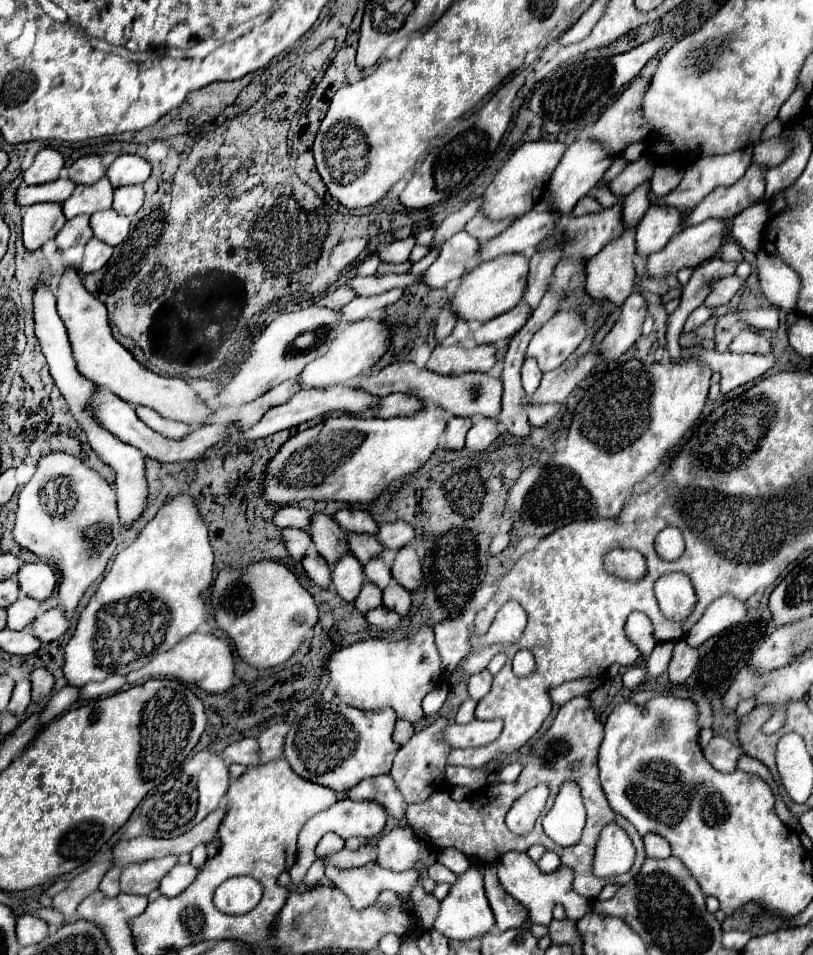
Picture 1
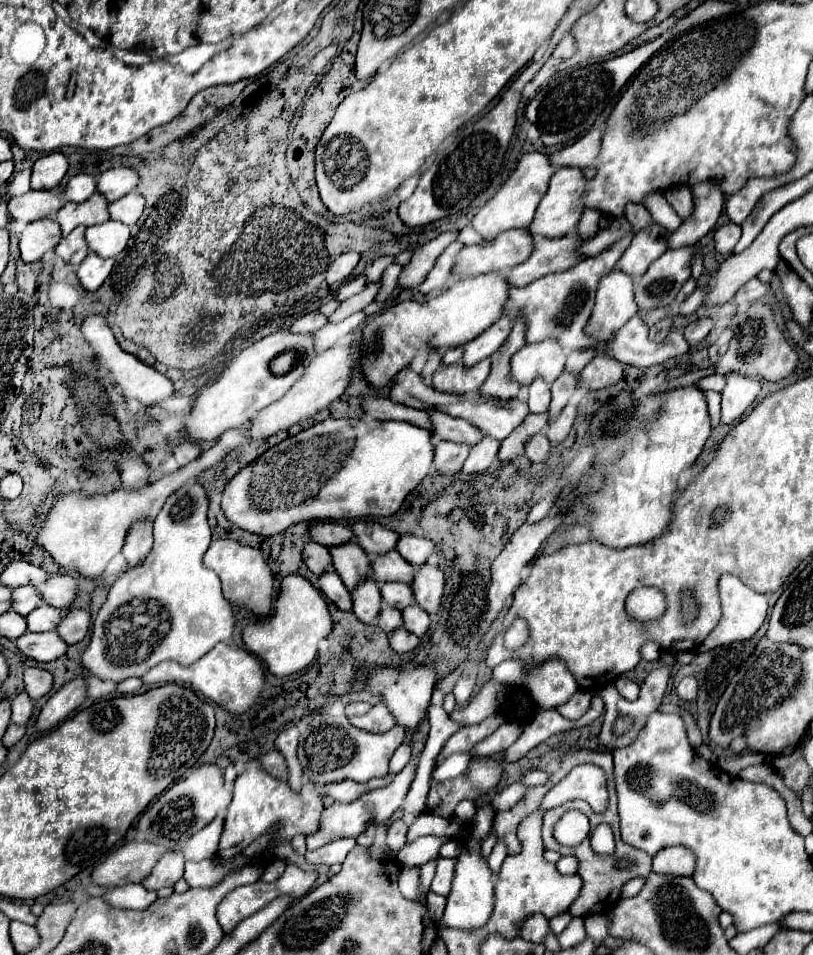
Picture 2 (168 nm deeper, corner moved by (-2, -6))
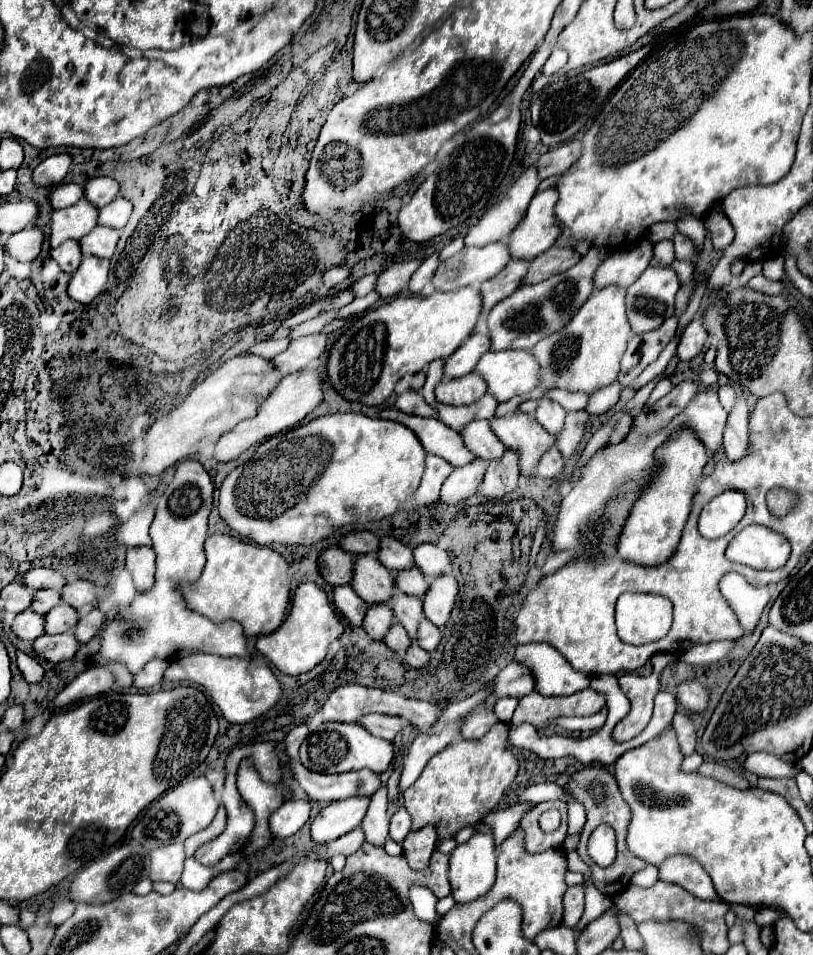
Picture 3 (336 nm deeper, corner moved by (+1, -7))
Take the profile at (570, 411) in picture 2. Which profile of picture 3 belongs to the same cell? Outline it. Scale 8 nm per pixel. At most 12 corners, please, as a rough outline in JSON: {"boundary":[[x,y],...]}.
{"boundary":[[586,410],[566,414],[566,424],[556,436],[564,458],[578,448]]}

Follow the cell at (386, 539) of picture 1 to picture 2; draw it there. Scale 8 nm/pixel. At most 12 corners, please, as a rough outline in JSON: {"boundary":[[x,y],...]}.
{"boundary":[[403,535],[397,551],[421,567],[435,553],[435,543],[417,535]]}

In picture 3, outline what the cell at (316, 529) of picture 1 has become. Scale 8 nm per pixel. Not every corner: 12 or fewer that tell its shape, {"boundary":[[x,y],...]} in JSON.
{"boundary":[[376,556],[354,560],[350,586],[366,604],[388,602],[392,572]]}

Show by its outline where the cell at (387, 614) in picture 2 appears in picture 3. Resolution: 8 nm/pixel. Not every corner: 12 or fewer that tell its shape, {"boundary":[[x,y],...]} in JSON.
{"boundary":[[394,622],[386,634],[386,644],[404,654],[412,644],[402,624]]}

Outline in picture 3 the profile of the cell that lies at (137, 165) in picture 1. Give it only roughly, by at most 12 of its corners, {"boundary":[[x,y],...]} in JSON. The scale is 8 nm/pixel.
{"boundary":[[110,176],[92,178],[84,196],[104,208],[120,192],[120,184]]}

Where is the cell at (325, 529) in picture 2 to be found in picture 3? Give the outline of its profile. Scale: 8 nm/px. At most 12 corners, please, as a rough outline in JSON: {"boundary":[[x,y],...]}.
{"boundary":[[348,532],[338,546],[352,554],[378,550],[372,532]]}

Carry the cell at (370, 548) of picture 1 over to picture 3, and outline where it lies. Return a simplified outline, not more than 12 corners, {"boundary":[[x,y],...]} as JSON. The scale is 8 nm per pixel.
{"boundary":[[416,566],[396,572],[398,590],[424,596],[428,580]]}

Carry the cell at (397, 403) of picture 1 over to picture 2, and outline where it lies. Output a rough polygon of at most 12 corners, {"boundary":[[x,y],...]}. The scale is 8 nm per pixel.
{"boundary":[[429,411],[435,439],[477,445],[483,433],[465,419]]}

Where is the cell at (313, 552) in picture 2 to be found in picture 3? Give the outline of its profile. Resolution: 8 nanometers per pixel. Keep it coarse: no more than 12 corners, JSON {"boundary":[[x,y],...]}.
{"boundary":[[338,546],[318,558],[322,578],[330,586],[350,584],[354,556]]}

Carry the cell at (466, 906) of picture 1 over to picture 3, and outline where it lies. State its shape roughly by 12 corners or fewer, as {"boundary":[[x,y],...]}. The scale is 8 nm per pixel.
{"boundary":[[492,834],[454,848],[448,880],[456,904],[486,896],[494,884]]}

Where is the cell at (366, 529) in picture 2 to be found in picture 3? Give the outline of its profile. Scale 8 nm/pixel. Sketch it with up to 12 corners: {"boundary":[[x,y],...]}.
{"boundary":[[380,536],[376,558],[388,570],[414,566],[412,548]]}

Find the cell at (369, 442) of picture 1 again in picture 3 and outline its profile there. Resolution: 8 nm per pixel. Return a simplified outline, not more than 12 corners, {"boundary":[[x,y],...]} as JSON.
{"boundary":[[316,418],[220,486],[256,544],[314,544],[400,510],[410,428]]}

